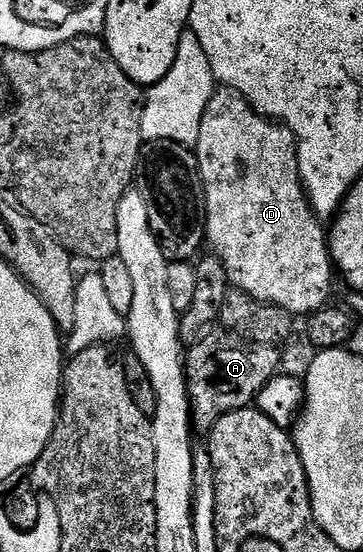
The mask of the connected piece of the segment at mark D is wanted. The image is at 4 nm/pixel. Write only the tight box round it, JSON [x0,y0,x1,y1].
[196,88,336,316]

